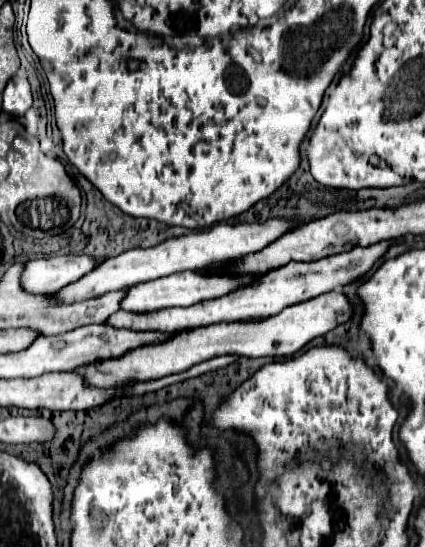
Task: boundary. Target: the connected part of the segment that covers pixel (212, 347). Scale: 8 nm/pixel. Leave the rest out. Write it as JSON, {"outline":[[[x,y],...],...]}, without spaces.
{"outline":[[[328,292],[320,294],[312,300],[294,304],[284,308],[280,314],[254,320],[254,322],[220,322],[210,324],[206,328],[194,328],[180,332],[178,336],[172,336],[168,342],[162,344],[148,344],[142,348],[136,348],[134,352],[126,352],[126,356],[118,360],[102,360],[98,364],[90,364],[86,368],[80,368],[78,372],[86,378],[88,384],[110,388],[116,384],[124,384],[128,380],[156,380],[168,374],[178,374],[186,368],[192,368],[194,364],[200,364],[204,360],[210,360],[214,356],[222,354],[236,354],[236,356],[292,356],[302,346],[306,346],[316,336],[322,336],[330,330],[334,330],[338,324],[348,322],[354,316],[352,300],[342,292]]]}

